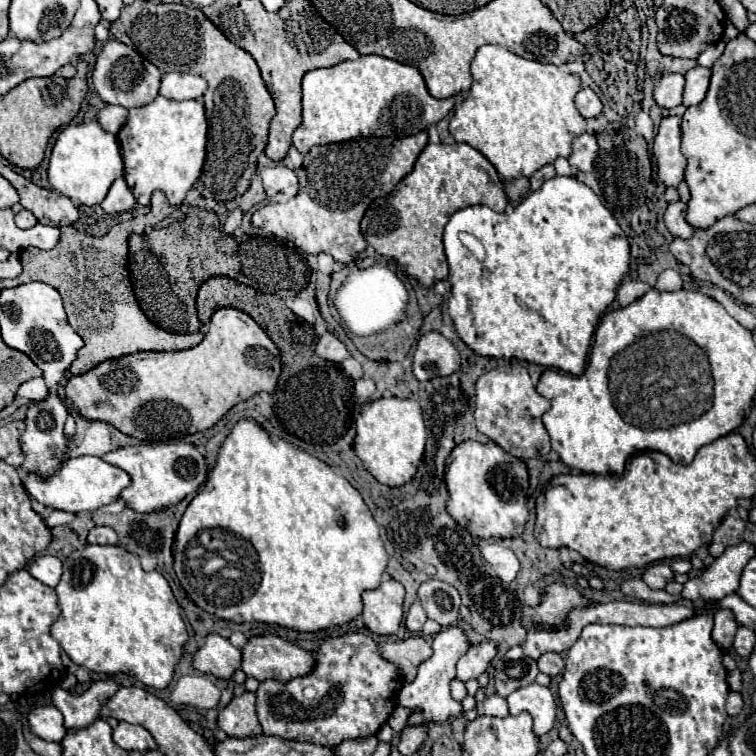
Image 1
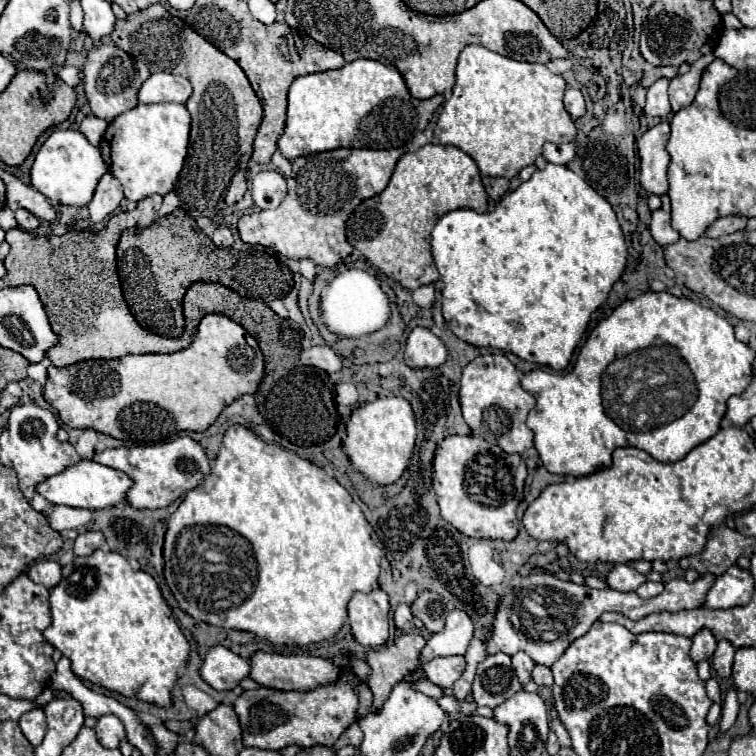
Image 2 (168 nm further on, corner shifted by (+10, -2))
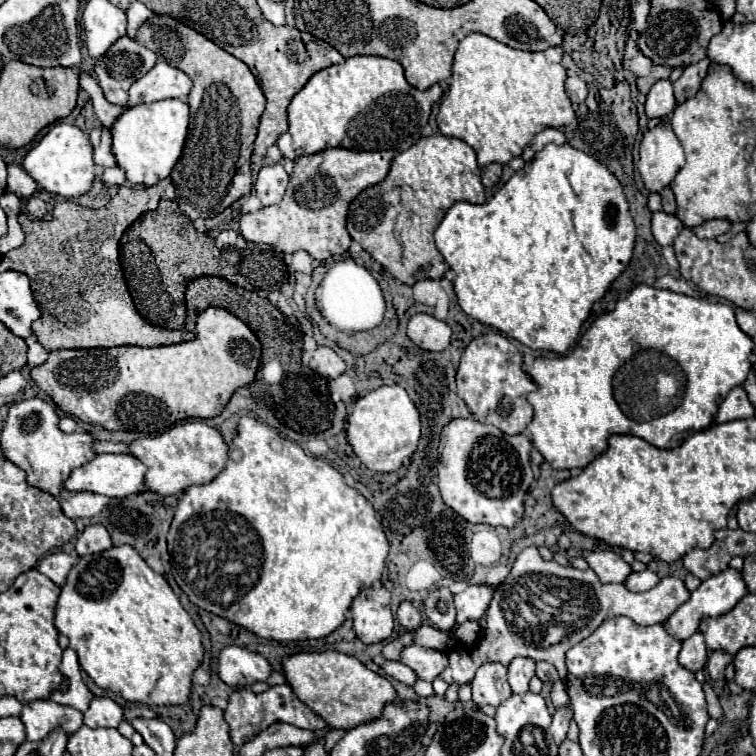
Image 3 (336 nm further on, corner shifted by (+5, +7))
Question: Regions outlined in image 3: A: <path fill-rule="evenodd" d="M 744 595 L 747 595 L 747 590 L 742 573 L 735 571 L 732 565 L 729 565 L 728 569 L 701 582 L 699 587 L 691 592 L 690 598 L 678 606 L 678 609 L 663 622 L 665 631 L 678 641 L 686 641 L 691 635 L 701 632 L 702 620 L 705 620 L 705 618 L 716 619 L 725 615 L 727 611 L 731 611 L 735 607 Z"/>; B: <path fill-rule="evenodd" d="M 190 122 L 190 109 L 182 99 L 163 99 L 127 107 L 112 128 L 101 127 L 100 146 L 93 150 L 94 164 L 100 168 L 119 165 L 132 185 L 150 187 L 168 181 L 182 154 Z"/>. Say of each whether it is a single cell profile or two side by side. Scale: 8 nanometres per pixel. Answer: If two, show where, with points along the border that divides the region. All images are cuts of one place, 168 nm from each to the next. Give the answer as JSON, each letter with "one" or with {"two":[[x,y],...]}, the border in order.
{"A":"one","B":{"two":[[111,128],[111,152],[117,164]]}}

